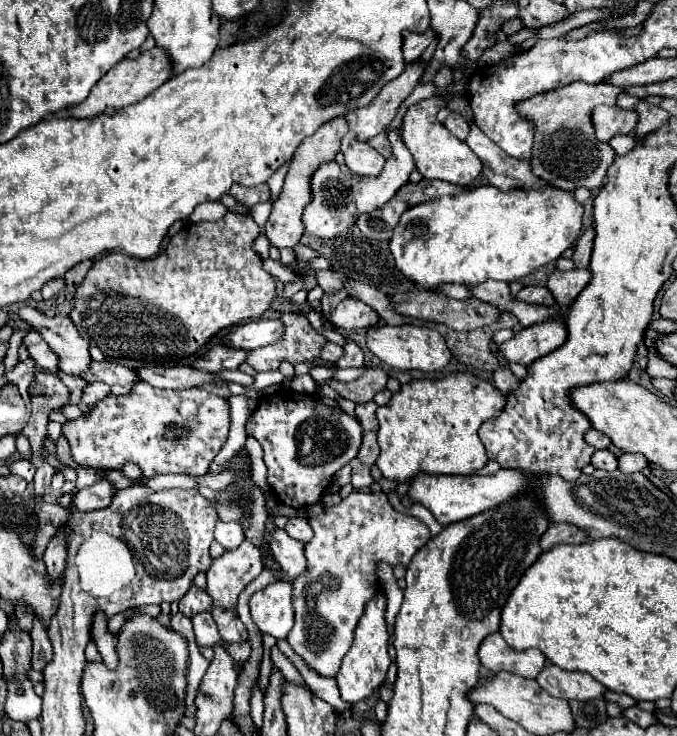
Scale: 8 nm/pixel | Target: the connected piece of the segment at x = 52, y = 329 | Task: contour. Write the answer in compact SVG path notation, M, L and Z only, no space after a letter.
M22 305L18 315L30 327L34 327L44 339L48 339L48 345L60 357L60 371L64 371L66 375L82 375L84 371L88 371L92 363L92 357L88 351L90 345L80 337L70 317L64 317L64 315L46 317L44 313L28 305Z

